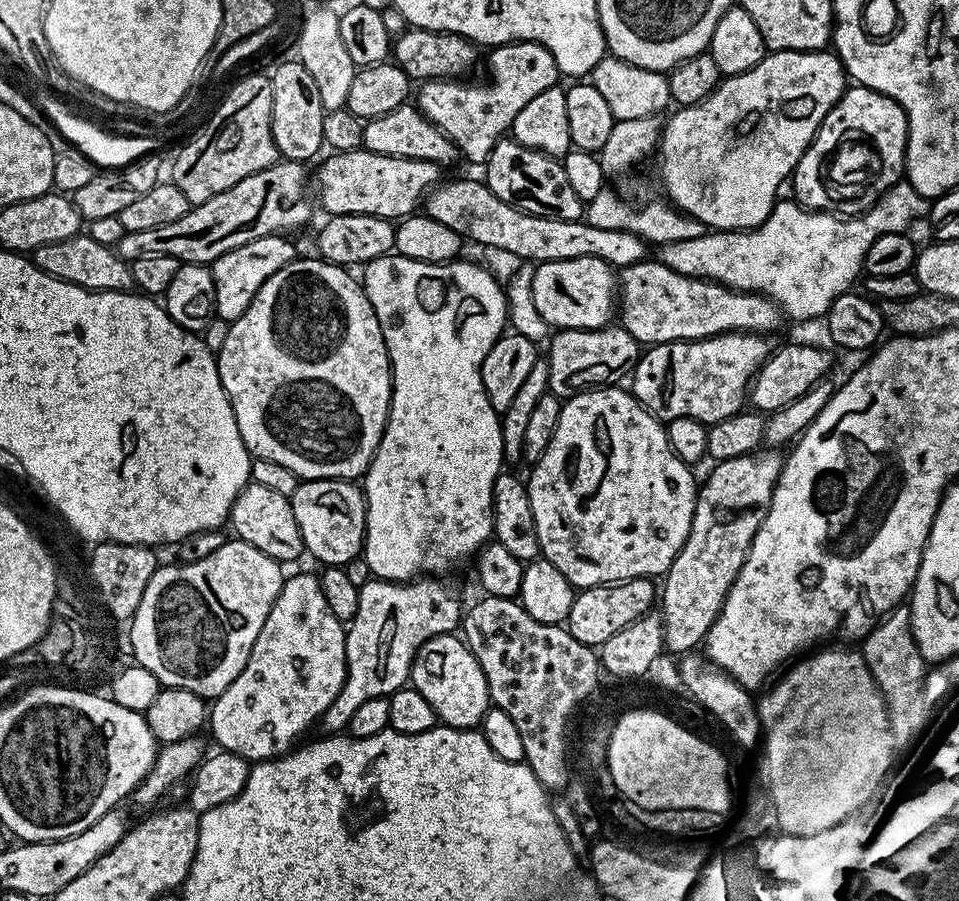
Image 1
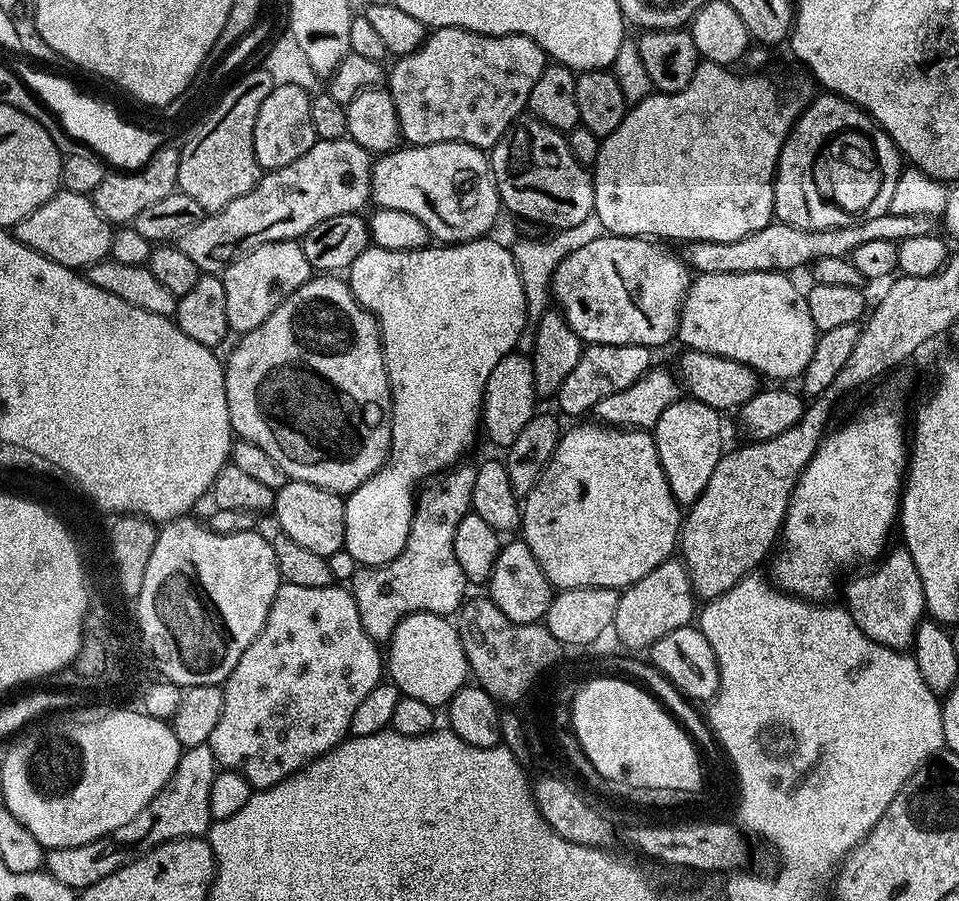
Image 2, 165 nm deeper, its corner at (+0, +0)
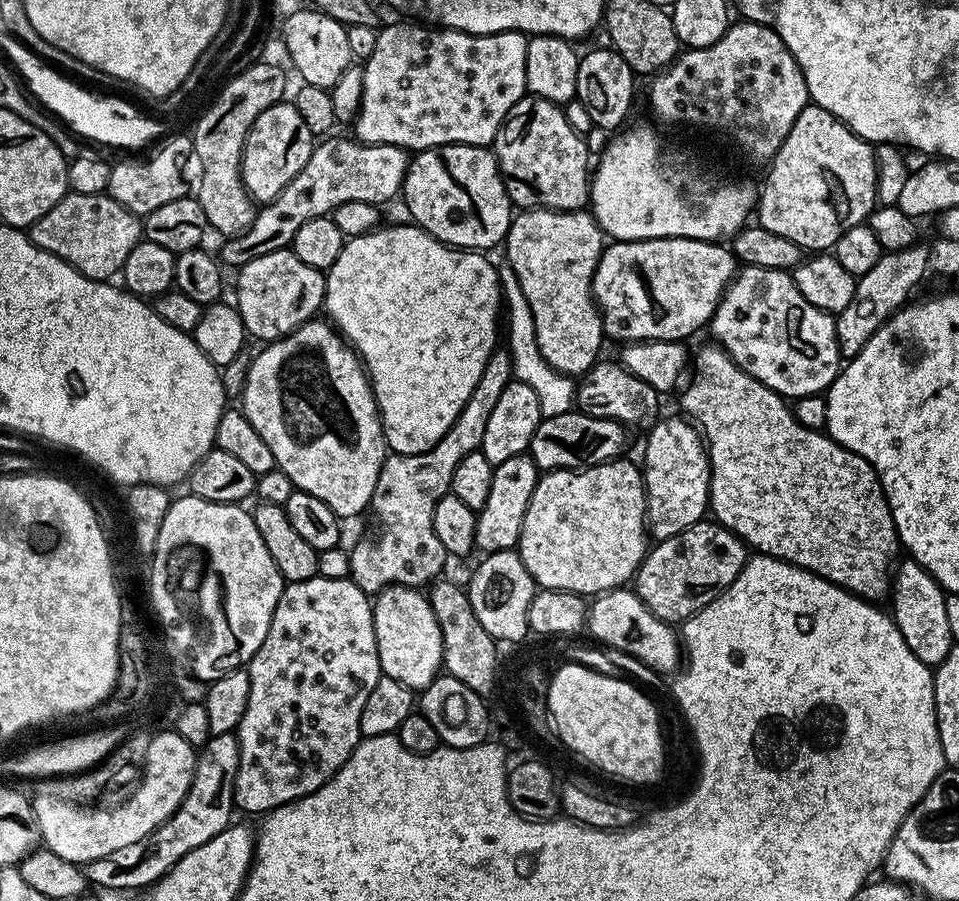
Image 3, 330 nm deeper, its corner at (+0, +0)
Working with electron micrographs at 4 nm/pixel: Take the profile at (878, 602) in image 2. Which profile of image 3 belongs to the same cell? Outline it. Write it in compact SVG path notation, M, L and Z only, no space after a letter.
M709 342L697 356L695 353L694 368L695 364L696 373L693 374L692 381L688 385L686 385L687 383L683 385L683 388L685 388L684 393L680 396L680 404L684 407L682 409L683 415L693 421L696 427L700 429L708 450L708 461L712 467L708 503L711 515L716 523L724 525L731 532L735 532L748 545L749 549L755 550L761 556L772 556L775 560L785 560L787 564L805 568L807 572L813 572L815 576L826 578L832 584L846 589L847 592L861 596L863 600L880 602L883 596L885 599L892 590L894 565L897 563L896 551L899 553L902 545L900 535L898 535L894 526L894 518L890 514L890 506L884 497L880 480L876 477L876 472L870 466L870 462L866 458L846 450L823 431L802 426L785 397L780 396L774 390L770 390L762 382L758 382L758 378L746 374L746 370L742 370L736 365L719 344Z

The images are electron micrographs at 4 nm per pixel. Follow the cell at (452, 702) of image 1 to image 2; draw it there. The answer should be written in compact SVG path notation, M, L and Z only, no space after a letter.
M415 612L402 618L386 644L386 672L392 675L391 683L403 695L433 706L447 705L456 691L465 687L464 679L470 676L457 625L451 619L429 612Z

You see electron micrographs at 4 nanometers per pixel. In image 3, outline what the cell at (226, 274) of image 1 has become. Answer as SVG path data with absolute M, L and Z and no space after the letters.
M291 247L279 248L270 254L262 254L250 262L239 265L237 272L240 273L236 276L234 307L240 311L245 333L251 339L253 336L254 339L260 340L259 342L280 340L307 320L313 319L323 309L325 273L314 266L306 266L302 258L294 255Z

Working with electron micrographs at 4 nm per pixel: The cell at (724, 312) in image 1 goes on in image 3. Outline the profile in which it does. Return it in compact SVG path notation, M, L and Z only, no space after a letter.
M741 267L720 299L711 328L715 343L736 365L785 398L827 393L842 370L835 319L802 298L791 271Z

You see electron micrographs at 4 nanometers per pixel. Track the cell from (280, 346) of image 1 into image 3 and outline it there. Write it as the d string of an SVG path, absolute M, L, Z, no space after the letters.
M324 318L307 320L306 323L298 326L282 339L265 343L261 348L264 349L253 358L252 365L249 366L248 373L244 376L242 410L246 414L246 418L250 418L250 426L254 426L254 430L258 430L258 434L262 434L266 446L270 446L270 451L274 453L276 459L276 467L281 468L288 475L293 489L306 494L314 494L314 498L322 498L322 502L326 502L326 506L330 506L330 510L334 510L334 514L338 517L356 516L363 508L365 511L371 505L374 486L378 482L378 474L384 465L386 445L384 426L380 423L380 408L376 405L376 399L372 393L372 383L368 381L368 374L360 362L360 357L356 355L352 345Z

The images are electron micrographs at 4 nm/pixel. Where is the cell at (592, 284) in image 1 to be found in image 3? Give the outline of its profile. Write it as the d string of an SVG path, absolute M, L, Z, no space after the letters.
M654 237L652 240L609 243L600 256L592 279L592 298L604 319L604 335L609 341L634 340L687 341L691 332L707 325L738 271L738 261L731 247L720 242L695 240L688 237Z

